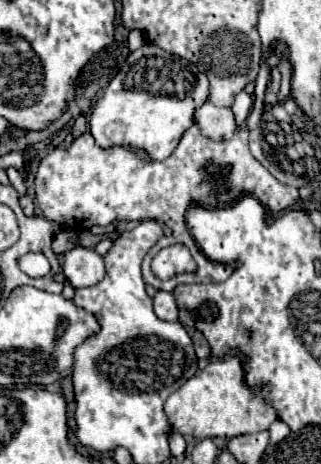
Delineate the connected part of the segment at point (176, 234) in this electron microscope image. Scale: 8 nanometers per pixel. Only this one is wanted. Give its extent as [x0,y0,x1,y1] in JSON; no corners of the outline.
[36,125,302,291]

